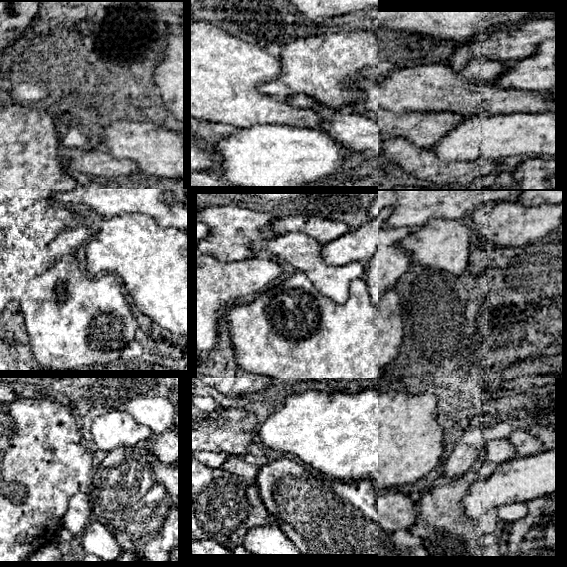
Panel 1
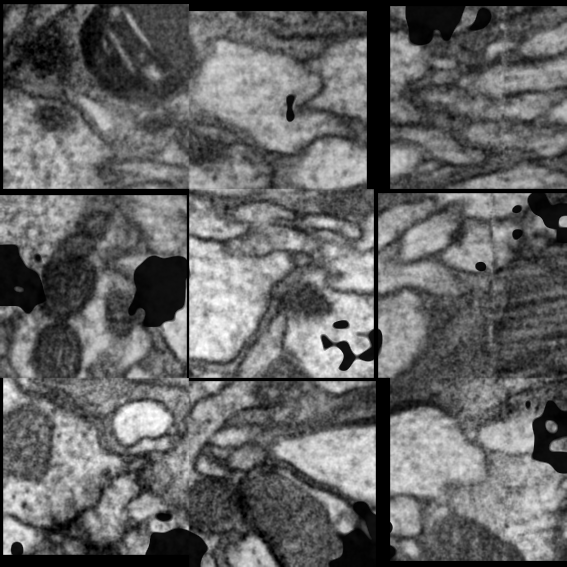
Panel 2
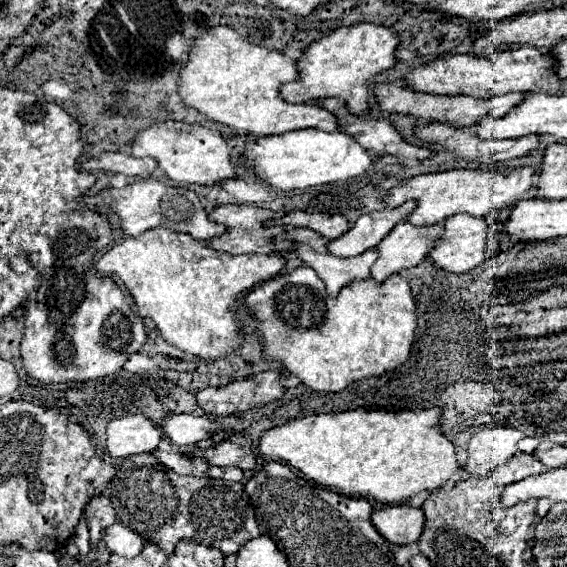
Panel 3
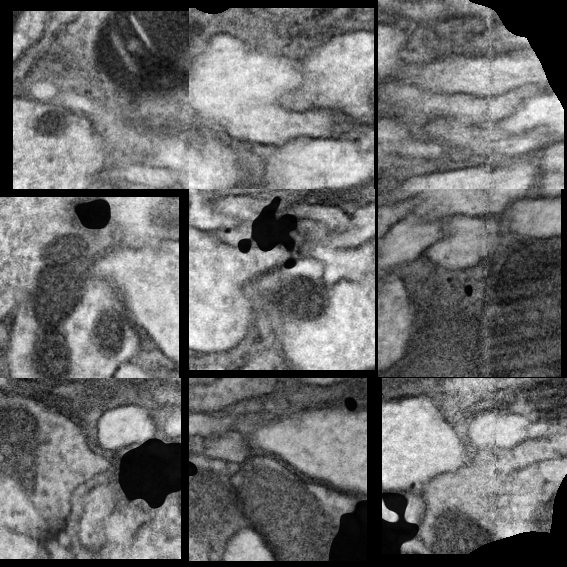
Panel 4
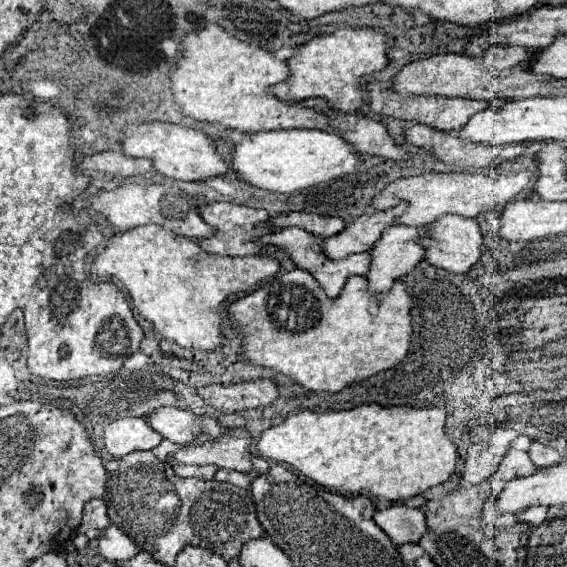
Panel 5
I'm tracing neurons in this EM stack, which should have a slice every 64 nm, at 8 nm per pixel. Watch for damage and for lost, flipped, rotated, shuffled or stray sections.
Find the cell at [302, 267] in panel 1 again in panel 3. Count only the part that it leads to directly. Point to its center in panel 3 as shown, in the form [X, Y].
[311, 249]

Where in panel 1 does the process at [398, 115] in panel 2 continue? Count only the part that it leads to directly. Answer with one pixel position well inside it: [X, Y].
[320, 66]

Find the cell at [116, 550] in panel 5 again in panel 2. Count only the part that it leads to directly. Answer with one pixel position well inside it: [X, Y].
[146, 505]

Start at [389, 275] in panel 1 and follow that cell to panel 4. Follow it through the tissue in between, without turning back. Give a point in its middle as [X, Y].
[406, 243]

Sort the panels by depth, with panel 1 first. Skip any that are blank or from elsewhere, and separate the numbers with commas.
1, 5, 3, 4, 2

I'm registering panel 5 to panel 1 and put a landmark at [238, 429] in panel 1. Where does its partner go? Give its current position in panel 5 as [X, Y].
[236, 443]

